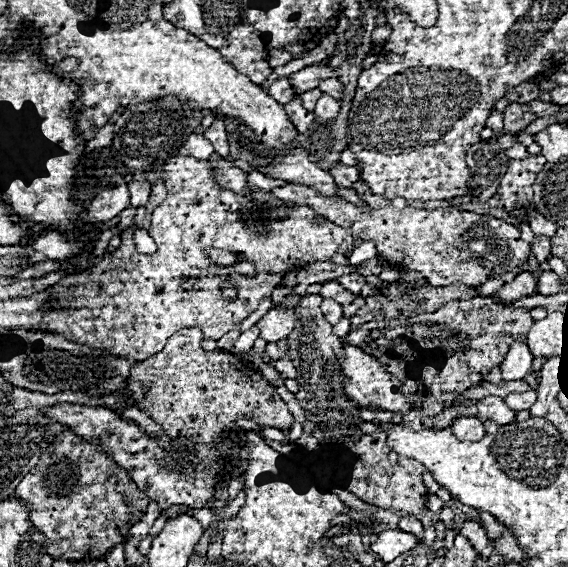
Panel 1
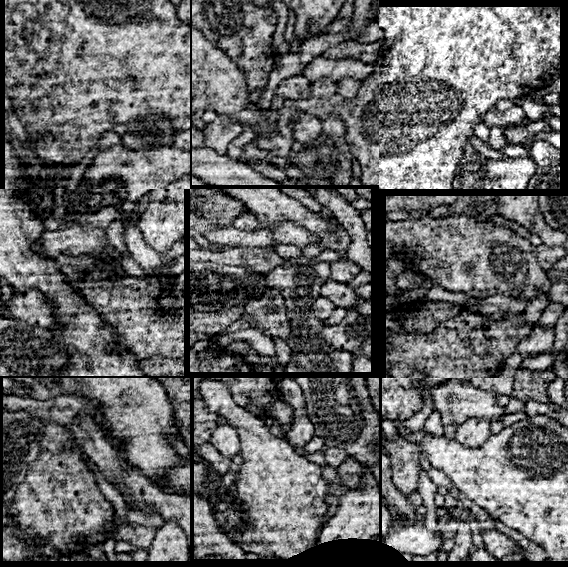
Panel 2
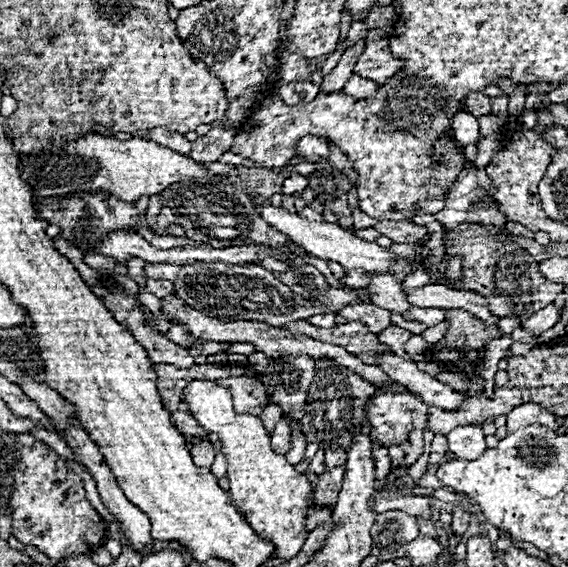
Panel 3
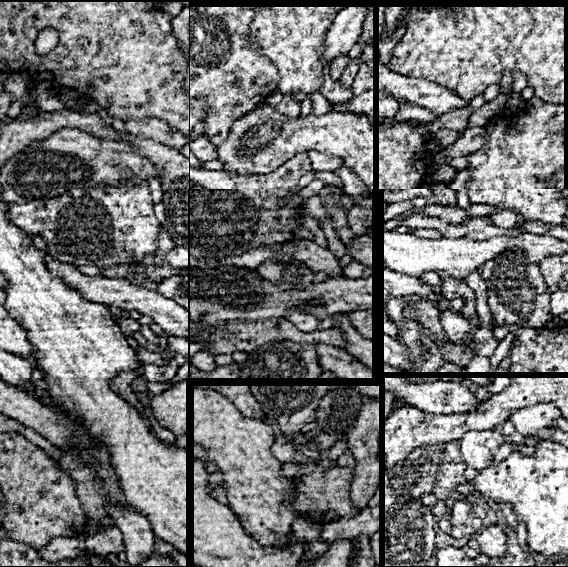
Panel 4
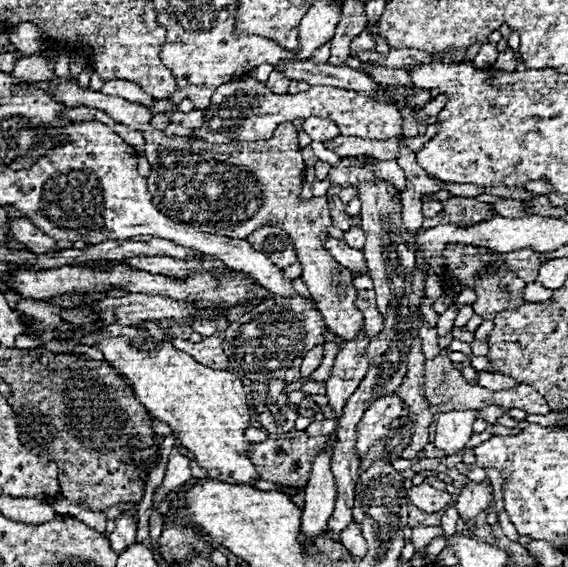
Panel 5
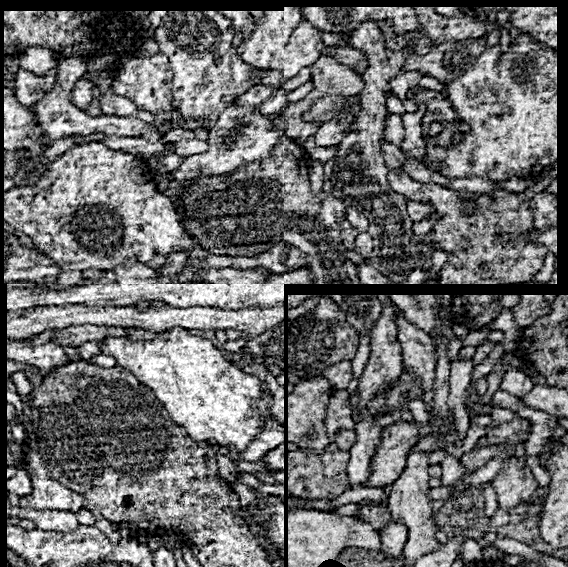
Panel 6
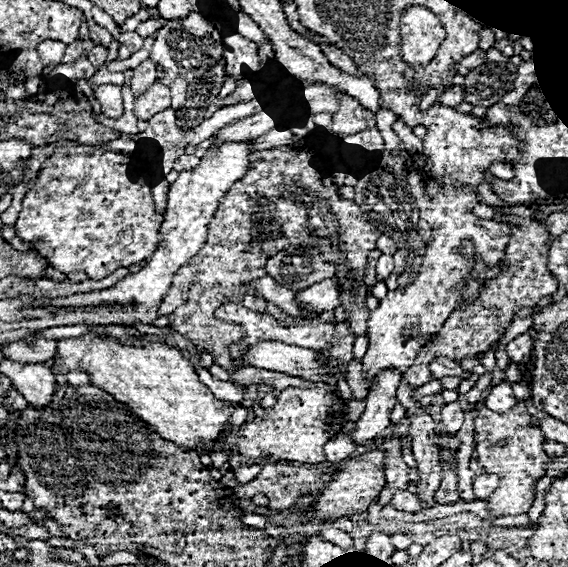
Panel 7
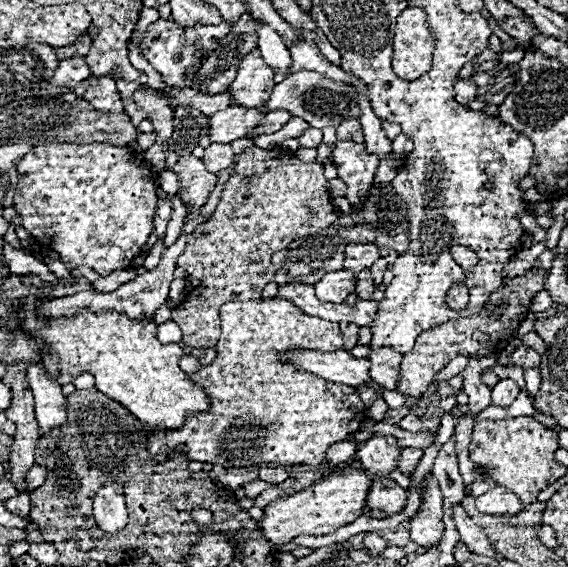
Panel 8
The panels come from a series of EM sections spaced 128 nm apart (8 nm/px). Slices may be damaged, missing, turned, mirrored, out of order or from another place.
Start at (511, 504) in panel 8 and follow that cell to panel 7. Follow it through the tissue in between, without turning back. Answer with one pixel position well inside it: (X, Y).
(484, 485)

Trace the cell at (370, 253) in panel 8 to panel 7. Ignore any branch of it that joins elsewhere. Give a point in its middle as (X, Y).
(287, 200)

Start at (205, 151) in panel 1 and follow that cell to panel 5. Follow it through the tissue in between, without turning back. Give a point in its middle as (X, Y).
(128, 90)

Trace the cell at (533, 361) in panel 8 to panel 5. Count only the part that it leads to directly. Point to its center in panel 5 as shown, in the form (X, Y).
(495, 290)

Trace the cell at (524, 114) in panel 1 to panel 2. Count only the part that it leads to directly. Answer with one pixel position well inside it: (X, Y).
(514, 135)

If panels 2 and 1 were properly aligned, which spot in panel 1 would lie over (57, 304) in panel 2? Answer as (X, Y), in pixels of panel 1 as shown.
(63, 306)

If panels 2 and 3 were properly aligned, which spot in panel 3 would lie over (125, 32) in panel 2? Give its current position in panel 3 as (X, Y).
(120, 38)

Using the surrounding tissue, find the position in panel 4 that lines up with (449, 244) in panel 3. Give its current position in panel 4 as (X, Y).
(451, 231)

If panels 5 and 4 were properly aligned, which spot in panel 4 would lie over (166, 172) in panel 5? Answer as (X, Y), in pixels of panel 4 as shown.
(180, 201)

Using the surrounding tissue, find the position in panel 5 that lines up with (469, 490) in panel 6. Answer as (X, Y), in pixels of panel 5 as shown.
(434, 485)

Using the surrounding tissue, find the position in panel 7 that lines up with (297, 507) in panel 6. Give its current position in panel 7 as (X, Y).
(284, 519)

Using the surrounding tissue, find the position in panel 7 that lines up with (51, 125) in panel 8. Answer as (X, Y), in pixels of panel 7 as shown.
(55, 124)

